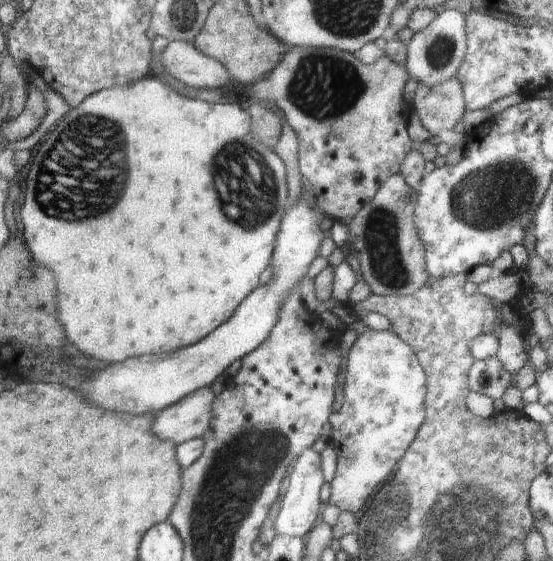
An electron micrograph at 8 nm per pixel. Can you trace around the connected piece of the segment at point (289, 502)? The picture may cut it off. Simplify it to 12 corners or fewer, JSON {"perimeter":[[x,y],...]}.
{"perimeter":[[307,446],[287,476],[276,536],[311,532],[325,484],[321,454]]}

